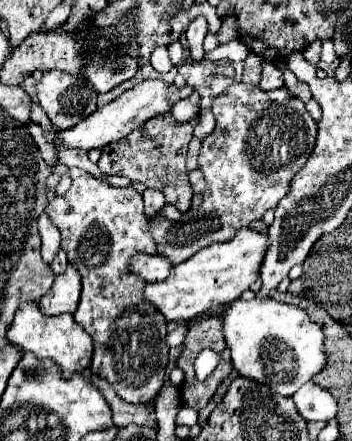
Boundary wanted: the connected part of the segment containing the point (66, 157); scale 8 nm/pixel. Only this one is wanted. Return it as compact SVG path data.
M67 149L67 151L61 151L61 157L59 157L59 159L61 159L63 165L67 165L67 167L79 167L79 169L91 173L93 177L99 177L99 179L105 179L105 177L107 177L107 173L99 171L97 163L89 161L87 153L81 151L81 149Z

